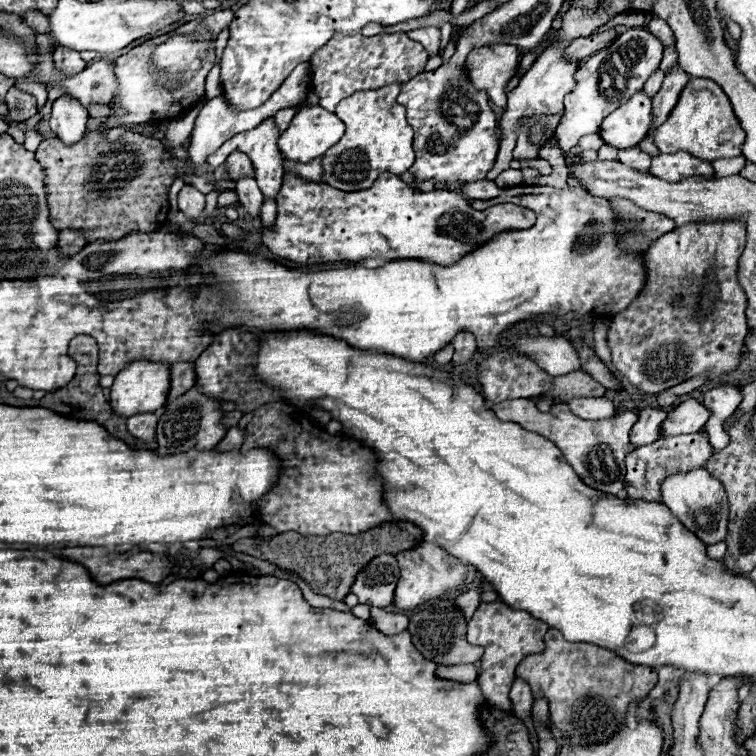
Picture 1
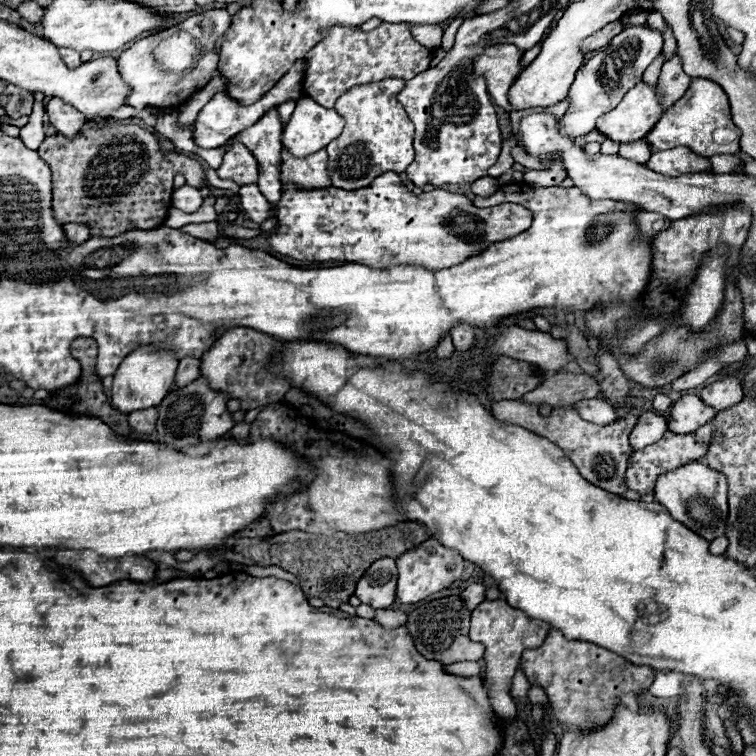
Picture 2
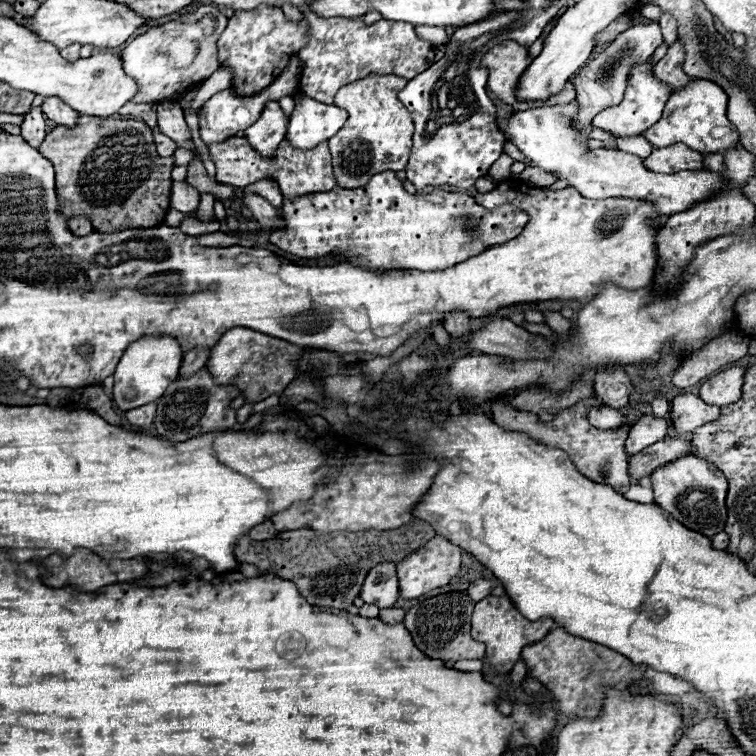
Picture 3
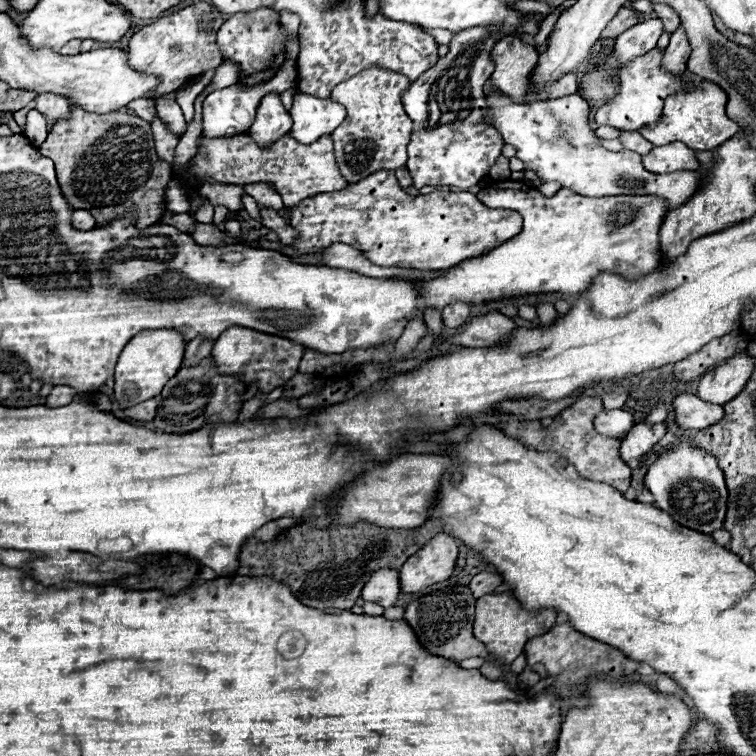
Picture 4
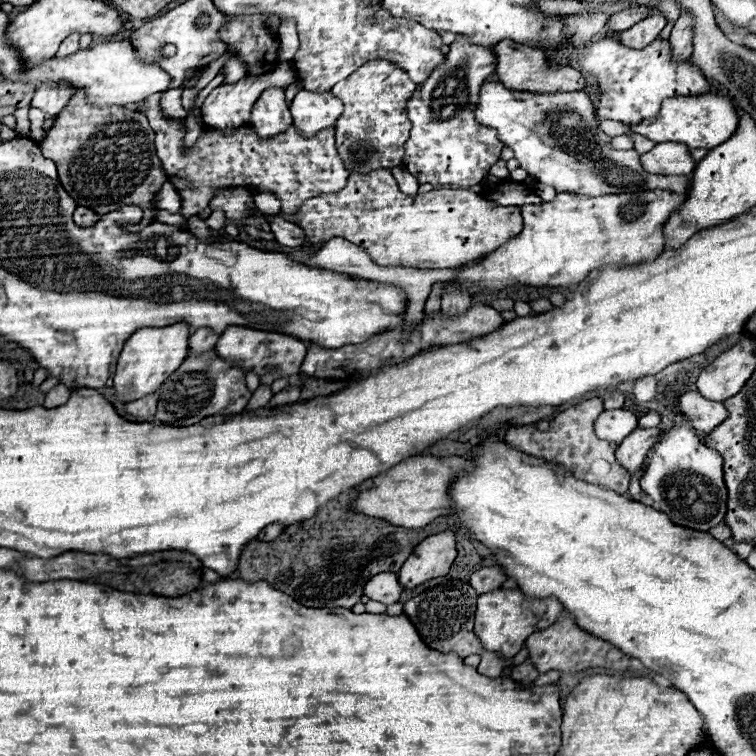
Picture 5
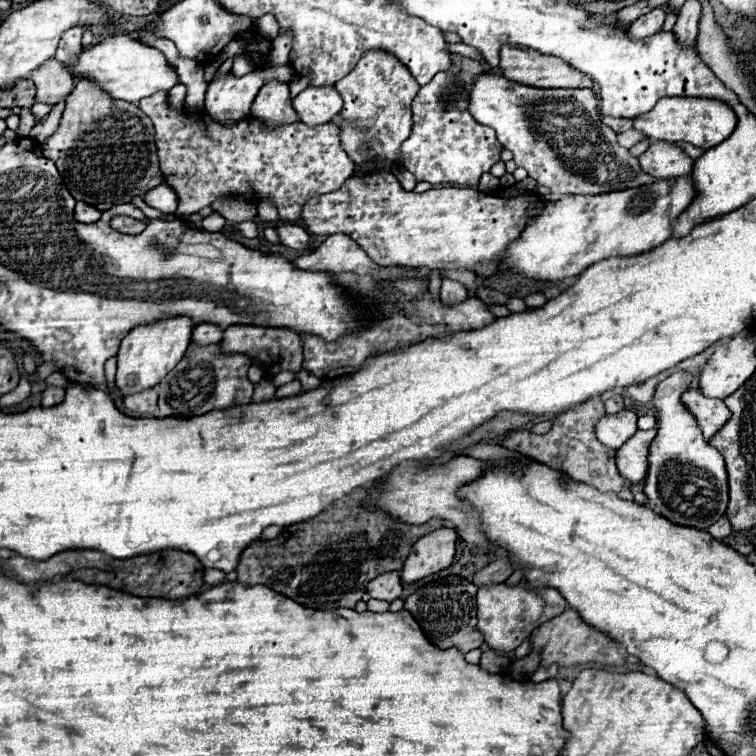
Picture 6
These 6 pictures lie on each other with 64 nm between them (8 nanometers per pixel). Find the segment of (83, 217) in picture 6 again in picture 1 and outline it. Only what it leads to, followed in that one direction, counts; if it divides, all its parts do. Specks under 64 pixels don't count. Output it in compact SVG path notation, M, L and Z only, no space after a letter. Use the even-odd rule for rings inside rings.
M66 228L60 232L60 240L58 240L58 248L62 250L62 254L70 256L70 254L76 254L76 250L82 250L82 246L88 244L86 238L84 238L84 232L82 230L72 230L72 228Z

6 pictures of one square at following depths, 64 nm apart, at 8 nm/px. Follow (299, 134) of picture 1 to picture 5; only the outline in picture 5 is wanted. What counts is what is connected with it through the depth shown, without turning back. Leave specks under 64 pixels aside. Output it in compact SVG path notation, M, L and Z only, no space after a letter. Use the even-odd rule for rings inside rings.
M300 90L290 104L294 124L306 136L316 134L326 126L334 126L342 110L344 110L342 100L338 100L332 92Z

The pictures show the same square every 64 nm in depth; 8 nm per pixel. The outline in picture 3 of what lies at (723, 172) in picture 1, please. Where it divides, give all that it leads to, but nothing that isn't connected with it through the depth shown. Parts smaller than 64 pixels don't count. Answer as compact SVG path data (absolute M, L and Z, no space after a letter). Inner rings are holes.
M720 152L704 156L704 168L710 172L720 172L724 168L724 156Z

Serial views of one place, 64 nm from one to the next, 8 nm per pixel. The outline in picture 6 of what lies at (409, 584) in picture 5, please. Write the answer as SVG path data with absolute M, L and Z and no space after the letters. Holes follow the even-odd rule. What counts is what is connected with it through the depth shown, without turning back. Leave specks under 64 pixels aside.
M438 528L422 536L404 562L402 582L416 582L448 568L456 554L456 538L458 534L454 528Z

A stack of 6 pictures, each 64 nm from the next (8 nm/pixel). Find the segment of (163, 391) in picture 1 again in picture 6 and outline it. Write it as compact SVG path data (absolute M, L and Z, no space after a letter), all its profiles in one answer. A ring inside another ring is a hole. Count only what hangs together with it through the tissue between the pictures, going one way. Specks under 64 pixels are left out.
M174 316L174 318L164 318L158 322L150 324L140 324L132 328L120 344L118 352L118 372L116 372L116 386L120 392L126 394L136 394L140 390L152 388L160 382L162 376L166 376L174 366L182 360L190 338L192 338L194 322L188 316Z

